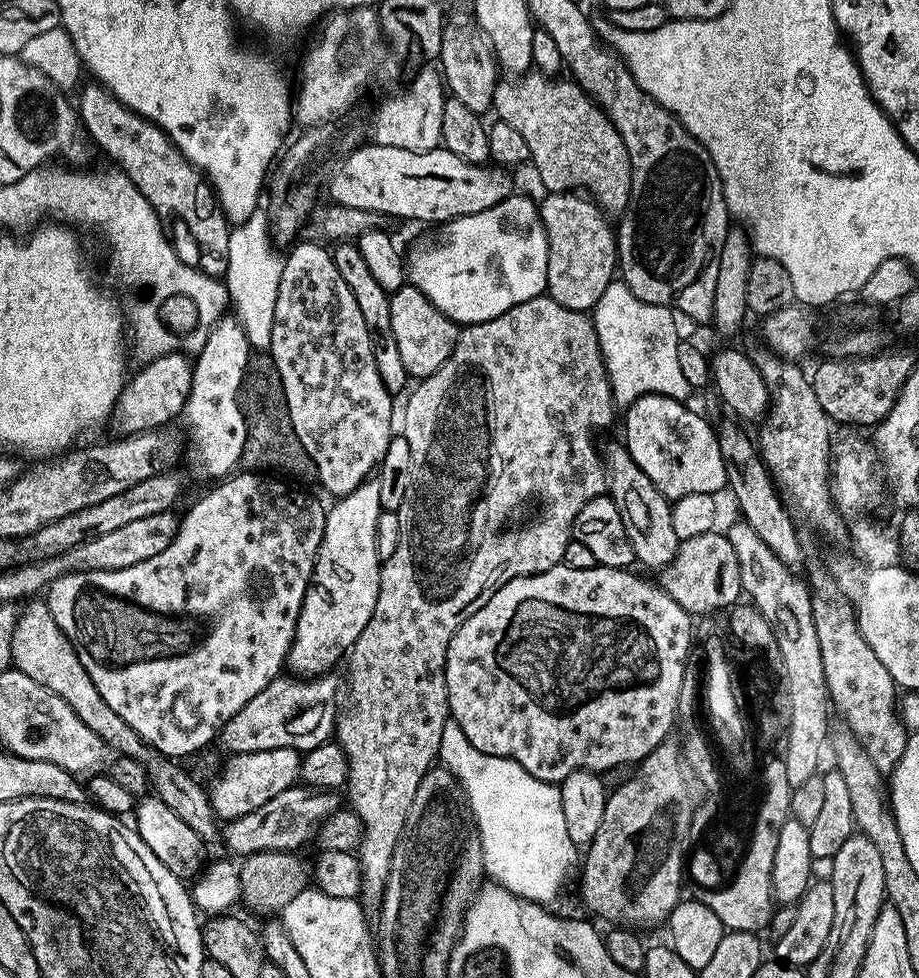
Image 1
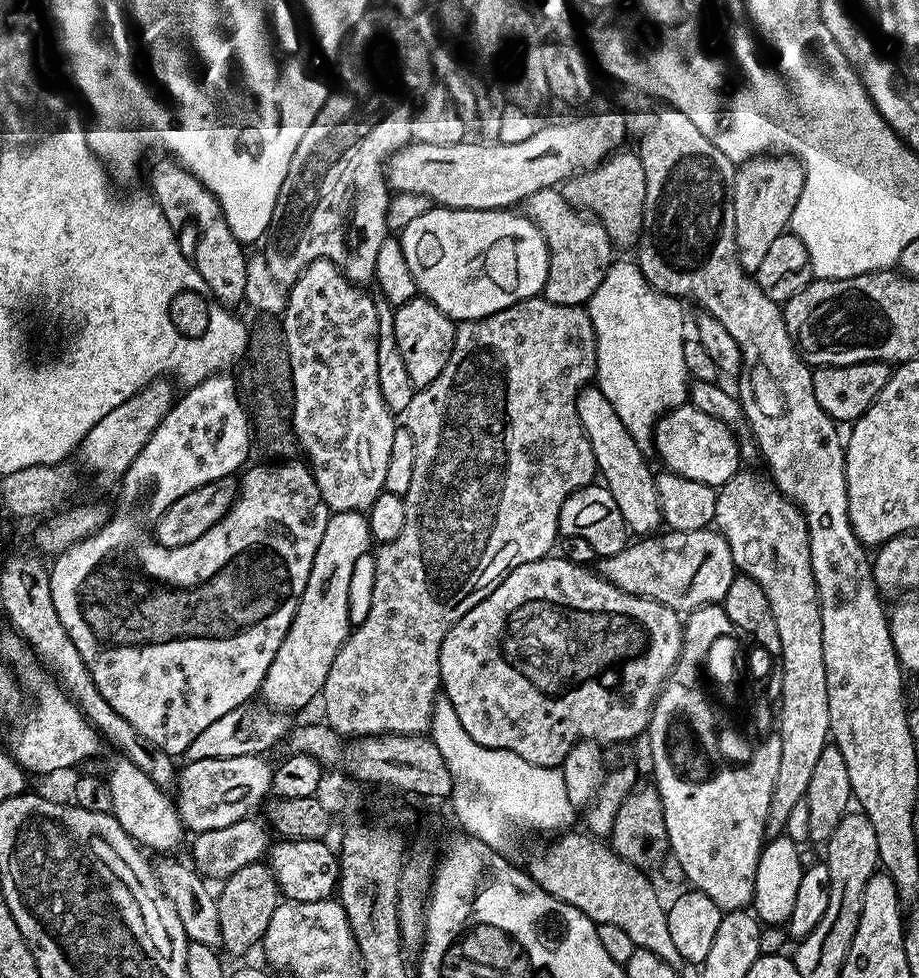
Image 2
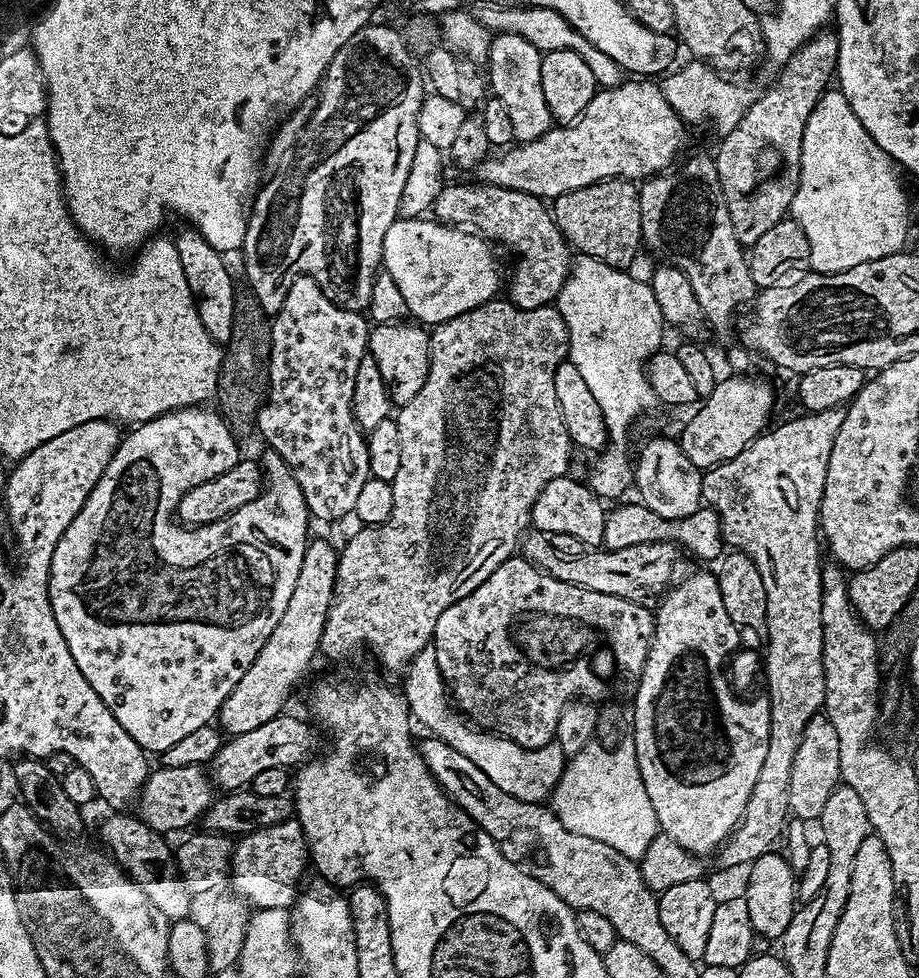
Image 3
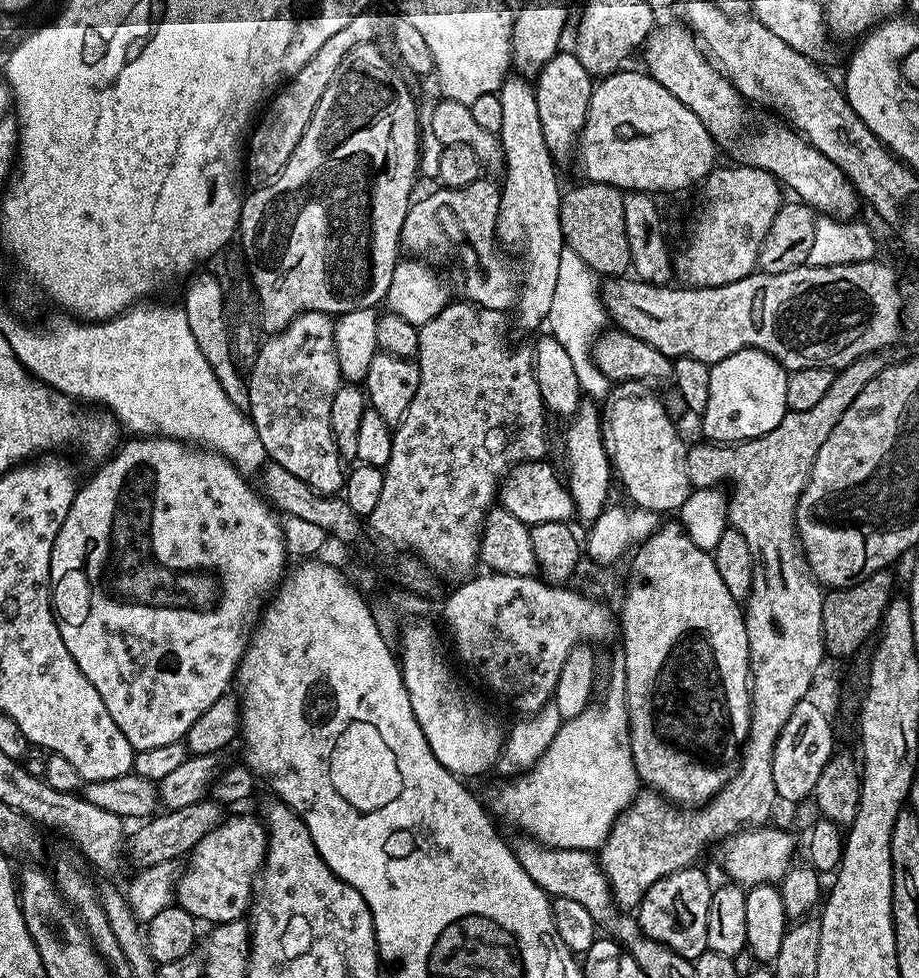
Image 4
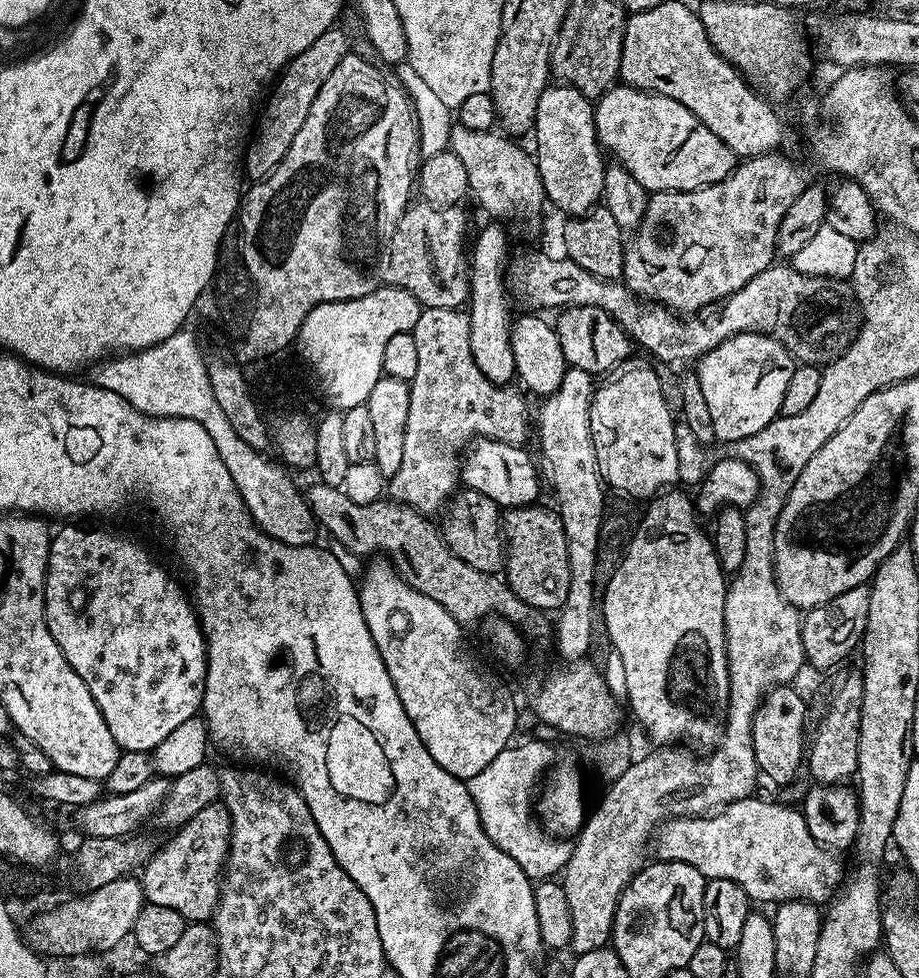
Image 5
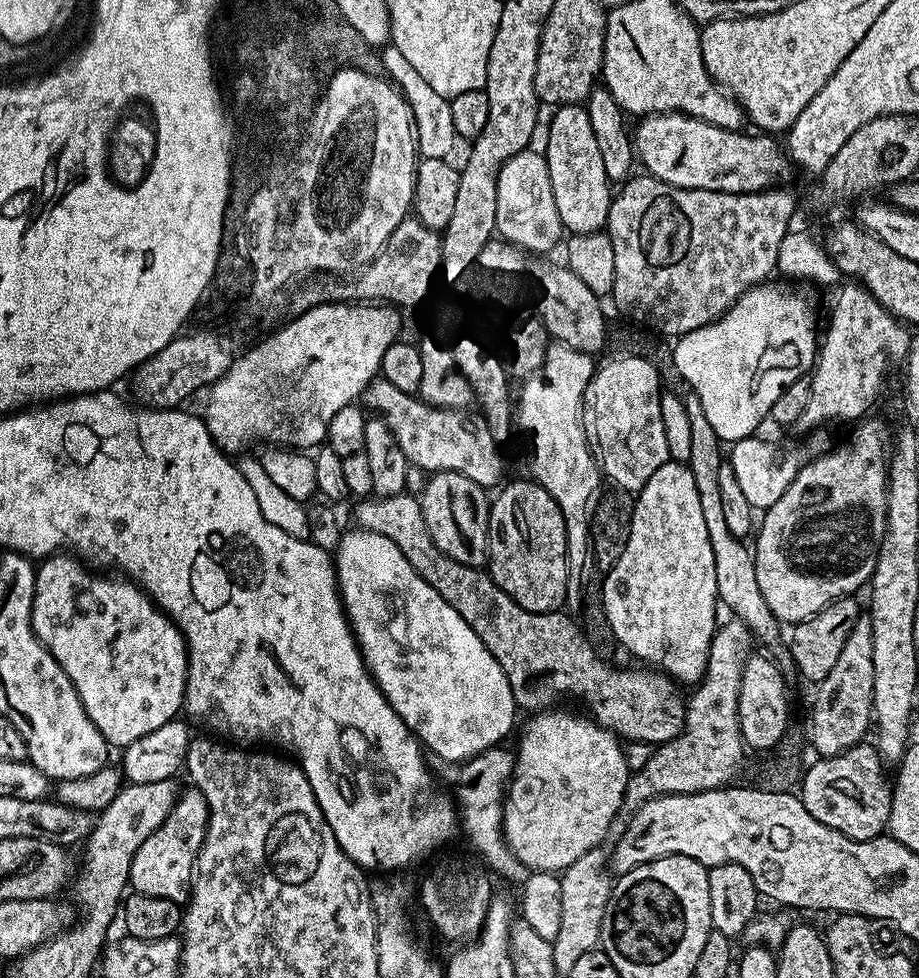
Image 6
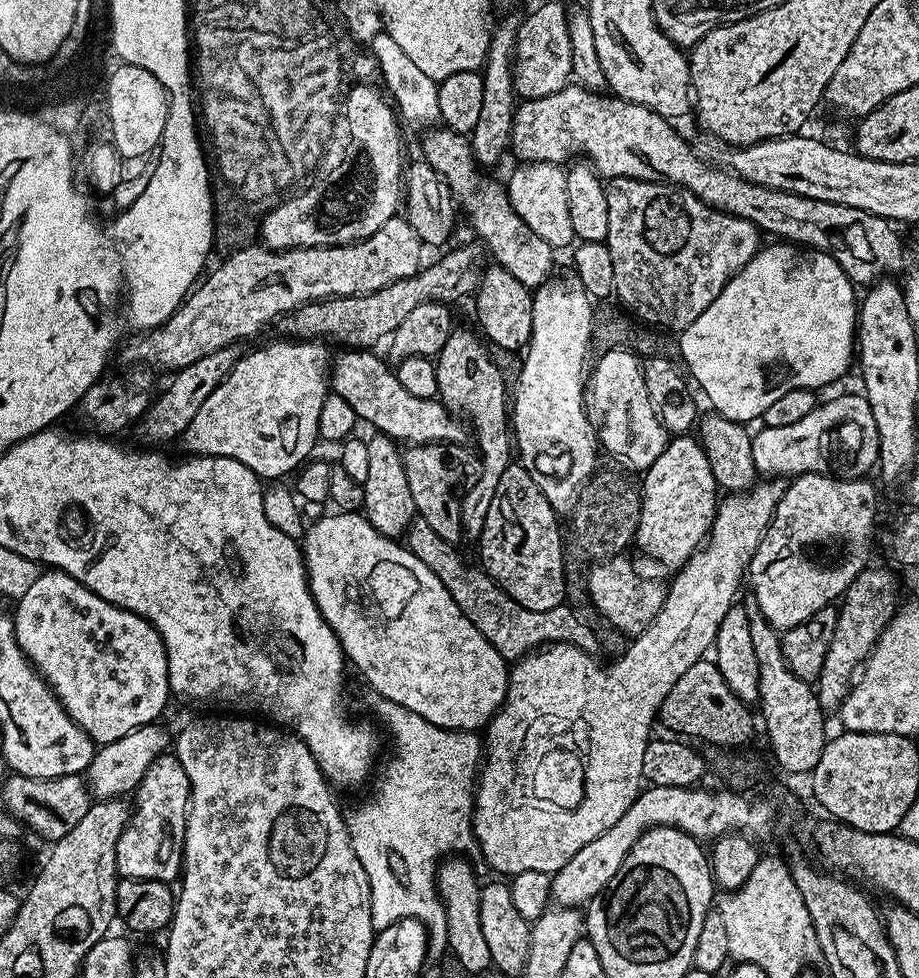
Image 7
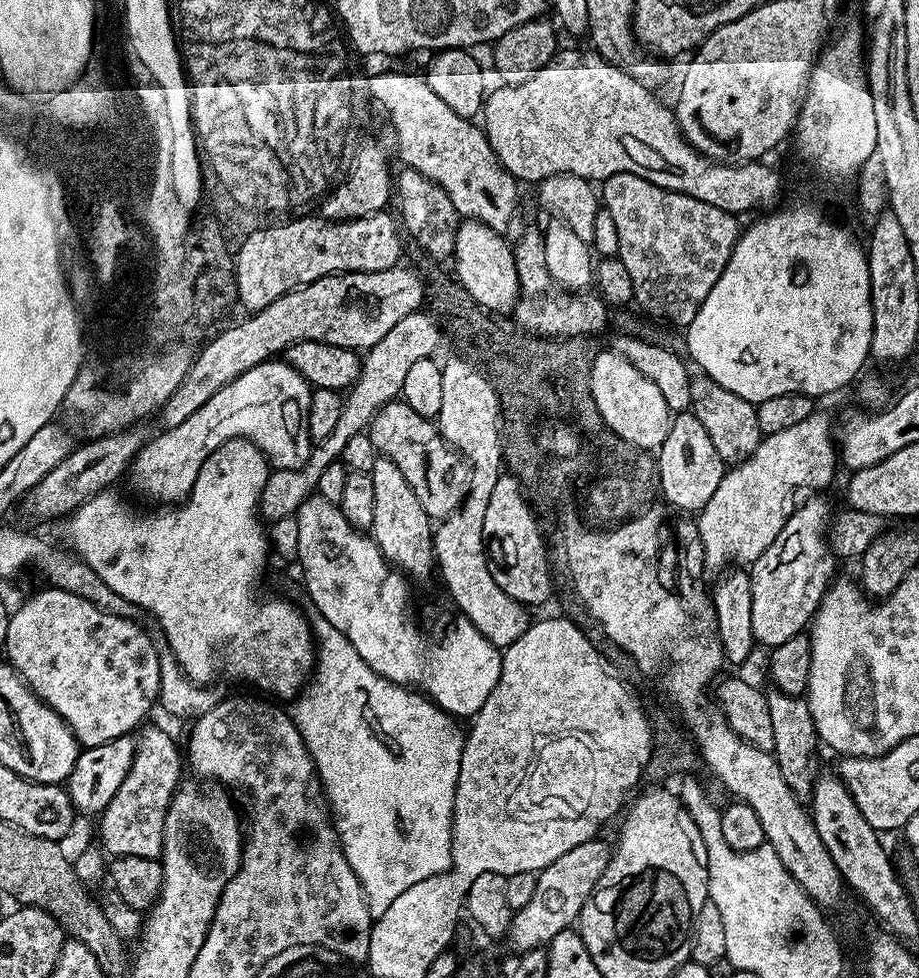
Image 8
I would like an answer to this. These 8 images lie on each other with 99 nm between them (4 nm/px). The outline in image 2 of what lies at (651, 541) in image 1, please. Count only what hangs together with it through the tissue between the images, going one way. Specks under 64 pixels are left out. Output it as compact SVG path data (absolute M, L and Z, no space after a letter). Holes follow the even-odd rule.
M585 386L576 393L575 412L589 450L596 459L599 479L610 490L614 502L618 502L618 510L629 533L640 538L655 533L661 527L662 521L656 498L654 472L653 469L648 469L647 462L636 449L639 448L637 441L628 435L600 389L595 386Z

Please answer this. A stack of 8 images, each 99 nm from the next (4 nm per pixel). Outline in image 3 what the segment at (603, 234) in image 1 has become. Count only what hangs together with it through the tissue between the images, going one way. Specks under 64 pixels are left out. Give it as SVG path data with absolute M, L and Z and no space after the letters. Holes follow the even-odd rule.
M452 184L444 186L436 198L434 205L435 219L441 222L451 222L456 226L467 225L468 216L488 216L489 237L497 236L510 251L516 255L516 269L512 272L512 293L510 299L519 308L543 308L551 305L559 296L564 283L568 280L570 271L570 245L556 225L549 205L539 196L531 196L518 190L498 188L493 184Z

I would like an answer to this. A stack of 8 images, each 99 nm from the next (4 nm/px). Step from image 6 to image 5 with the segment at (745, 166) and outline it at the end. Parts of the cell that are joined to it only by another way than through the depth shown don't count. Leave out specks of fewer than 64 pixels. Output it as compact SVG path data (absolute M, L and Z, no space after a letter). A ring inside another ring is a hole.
M613 86L595 101L594 107L596 110L596 137L600 140L601 149L603 149L615 163L621 164L626 170L630 170L630 174L634 174L634 178L638 178L638 182L650 194L653 192L689 192L690 190L705 188L711 184L722 182L737 166L738 157L730 150L730 146L726 146L726 142L722 142L722 138L718 138L718 134L710 131L694 113L686 110L686 106L674 102L674 98L659 96L656 92L644 92L641 88Z

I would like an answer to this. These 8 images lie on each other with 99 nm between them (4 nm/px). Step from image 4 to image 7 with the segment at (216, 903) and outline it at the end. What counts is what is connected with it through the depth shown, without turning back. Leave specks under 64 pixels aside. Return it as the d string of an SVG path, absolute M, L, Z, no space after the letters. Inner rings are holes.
M165 754L152 763L135 790L134 811L128 826L118 838L116 871L124 878L172 882L181 875L184 863L184 835L188 821L188 805L192 799L190 778L182 770L182 762L174 754Z

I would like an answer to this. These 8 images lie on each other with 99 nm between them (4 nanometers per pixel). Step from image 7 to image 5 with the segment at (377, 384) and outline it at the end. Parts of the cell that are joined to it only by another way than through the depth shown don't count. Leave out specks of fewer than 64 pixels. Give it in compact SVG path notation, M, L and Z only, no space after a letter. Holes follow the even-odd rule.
M473 440L462 456L463 483L478 494L490 498L504 510L535 505L541 499L540 476L536 473L536 464L526 449L527 447L519 444L497 440Z

